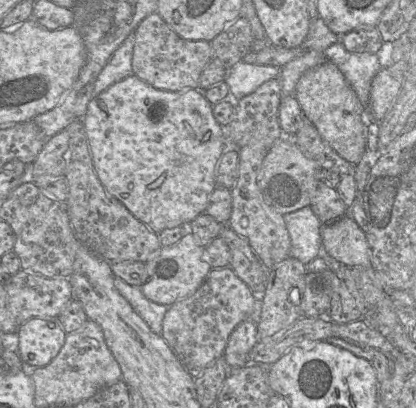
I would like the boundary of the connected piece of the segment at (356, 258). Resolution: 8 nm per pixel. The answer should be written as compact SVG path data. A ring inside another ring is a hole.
M347 214L321 227L321 245L347 267L371 267L366 234Z

